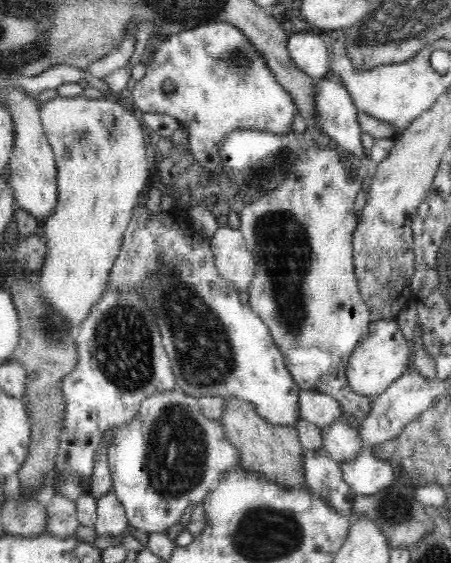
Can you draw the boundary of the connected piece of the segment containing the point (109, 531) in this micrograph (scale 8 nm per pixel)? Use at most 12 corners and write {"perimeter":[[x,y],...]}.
{"perimeter":[[109,492],[97,499],[98,536],[122,534],[125,508]]}

